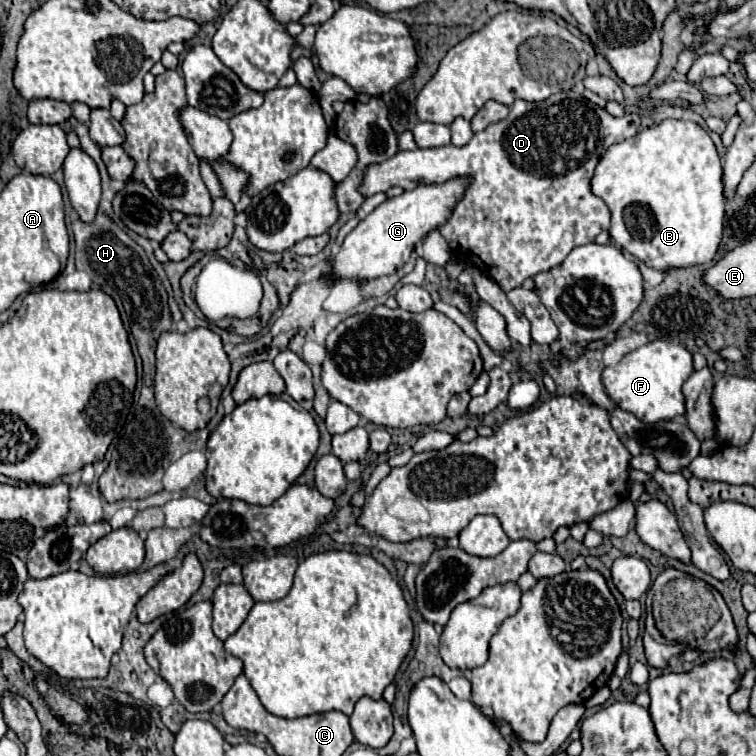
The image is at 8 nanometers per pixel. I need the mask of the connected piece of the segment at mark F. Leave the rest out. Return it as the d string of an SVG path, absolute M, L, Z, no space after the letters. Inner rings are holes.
M653 340L645 346L629 352L623 360L615 366L603 370L603 384L613 398L613 402L631 414L635 414L641 422L653 424L661 420L673 420L687 412L685 396L681 392L683 382L693 372L693 356L683 344L667 342L667 340Z

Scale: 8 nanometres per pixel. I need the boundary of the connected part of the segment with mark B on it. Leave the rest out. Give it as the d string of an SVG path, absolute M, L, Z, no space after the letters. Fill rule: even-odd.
M663 120L661 124L657 126L651 126L647 130L641 130L637 136L625 140L625 142L619 142L619 144L613 144L605 156L599 160L597 164L597 170L595 170L595 176L591 180L591 190L601 196L607 206L611 206L611 214L613 214L613 220L611 220L611 242L615 240L617 246L621 246L623 250L629 250L633 256L637 256L639 260L643 260L647 266L651 268L657 268L657 270L665 270L665 268L677 268L677 266L693 266L693 264L701 264L701 262L711 262L715 252L717 252L717 246L723 238L723 220L725 220L725 194L723 194L723 164L721 164L721 156L709 136L707 130L703 130L697 122L685 122L685 120ZM641 206L647 206L649 212L641 212Z

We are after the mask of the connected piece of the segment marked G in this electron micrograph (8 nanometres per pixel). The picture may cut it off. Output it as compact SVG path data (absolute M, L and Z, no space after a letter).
M457 176L441 184L419 184L417 188L379 204L365 220L357 224L357 228L347 234L343 246L331 260L331 276L373 280L385 274L393 274L409 260L417 244L421 244L433 230L441 228L451 218L469 184L469 176Z

